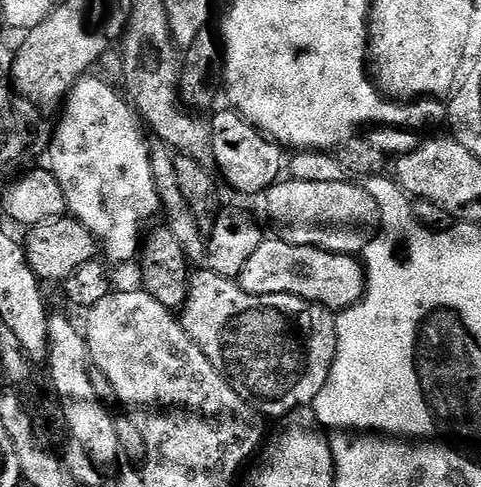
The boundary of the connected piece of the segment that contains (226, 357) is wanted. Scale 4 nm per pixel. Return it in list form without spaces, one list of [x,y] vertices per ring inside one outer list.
[[[202,271],[189,281],[189,296],[180,308],[181,327],[199,345],[203,357],[215,365],[217,372],[227,380],[252,407],[270,420],[298,411],[313,404],[319,389],[327,381],[337,352],[337,315],[321,303],[312,303],[294,295],[252,295],[241,288],[240,282],[219,277],[214,271]]]

